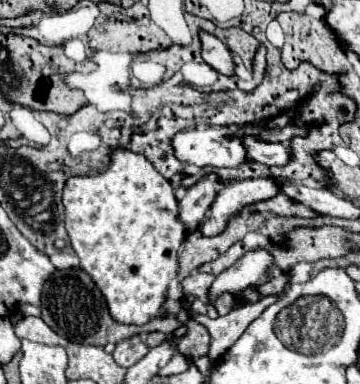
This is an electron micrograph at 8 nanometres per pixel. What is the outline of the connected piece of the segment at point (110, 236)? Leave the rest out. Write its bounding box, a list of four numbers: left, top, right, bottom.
[63,150,185,324]

